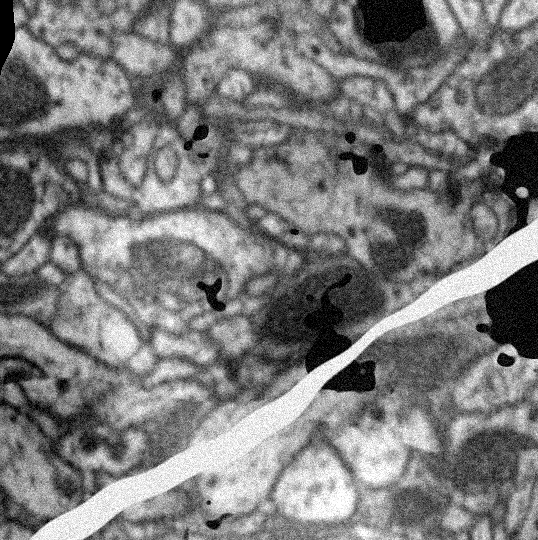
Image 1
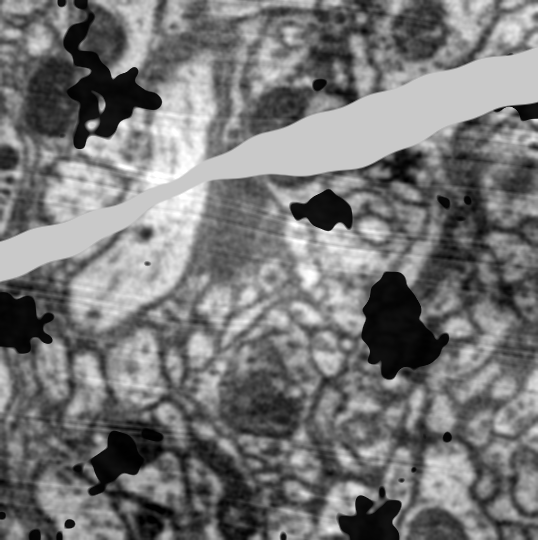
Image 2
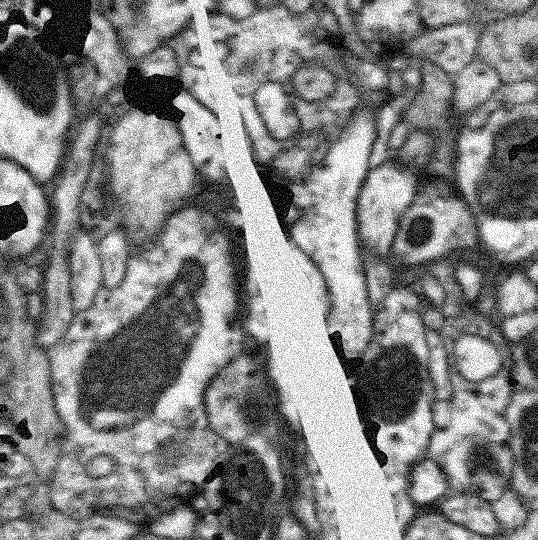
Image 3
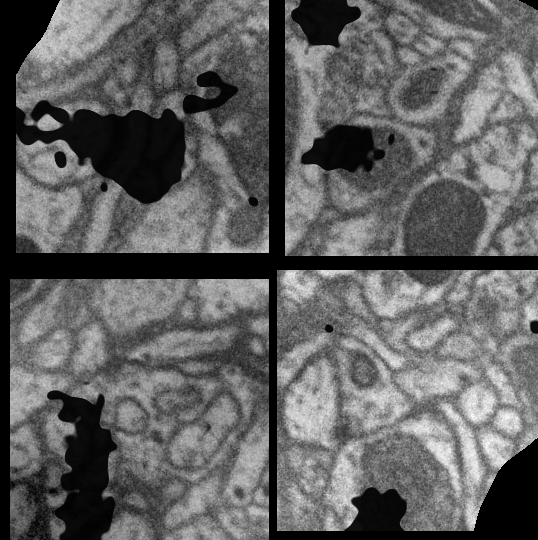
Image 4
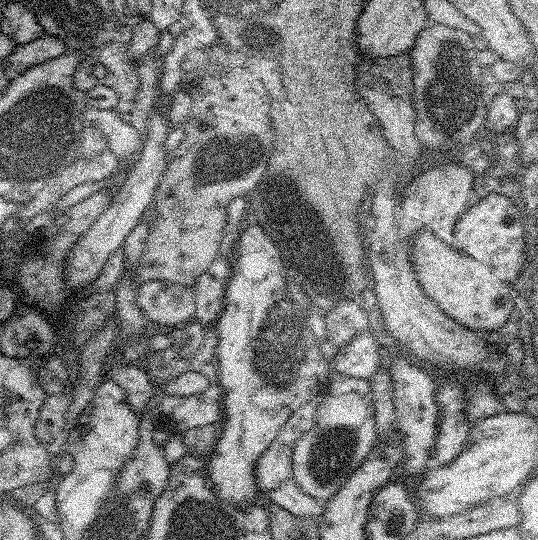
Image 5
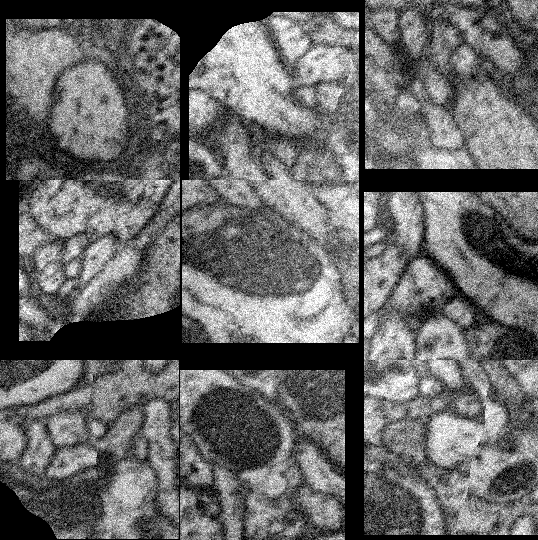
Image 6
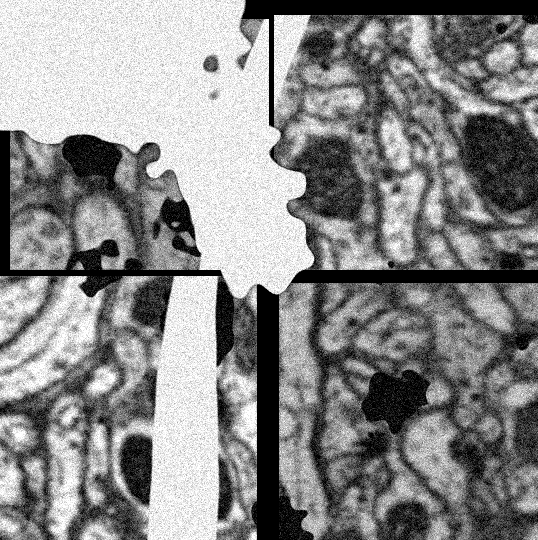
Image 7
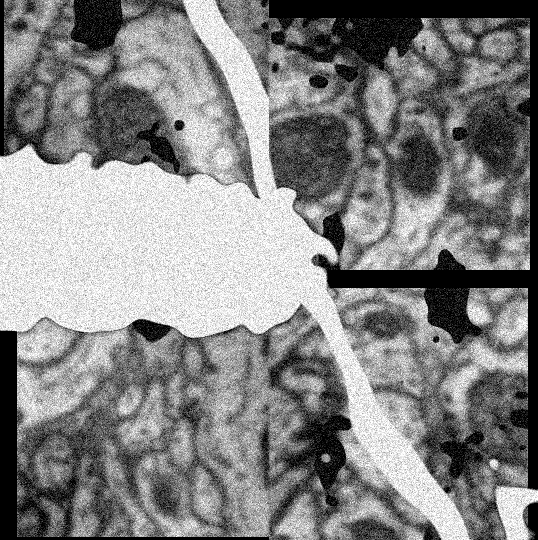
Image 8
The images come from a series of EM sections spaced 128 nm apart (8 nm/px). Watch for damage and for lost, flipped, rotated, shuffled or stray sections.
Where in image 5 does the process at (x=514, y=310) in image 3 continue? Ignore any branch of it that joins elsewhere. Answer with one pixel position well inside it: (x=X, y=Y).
(x=25, y=333)

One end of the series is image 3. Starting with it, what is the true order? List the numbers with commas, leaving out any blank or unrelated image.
3, 4, 6, 8, 7, 5, 1, 2

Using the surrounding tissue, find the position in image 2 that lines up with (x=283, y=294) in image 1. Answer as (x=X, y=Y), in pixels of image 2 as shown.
(x=245, y=283)

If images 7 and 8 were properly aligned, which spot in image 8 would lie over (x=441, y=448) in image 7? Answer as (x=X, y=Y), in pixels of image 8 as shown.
(x=419, y=440)

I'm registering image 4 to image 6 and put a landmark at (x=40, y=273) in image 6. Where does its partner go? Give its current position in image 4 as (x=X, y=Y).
(x=462, y=91)

